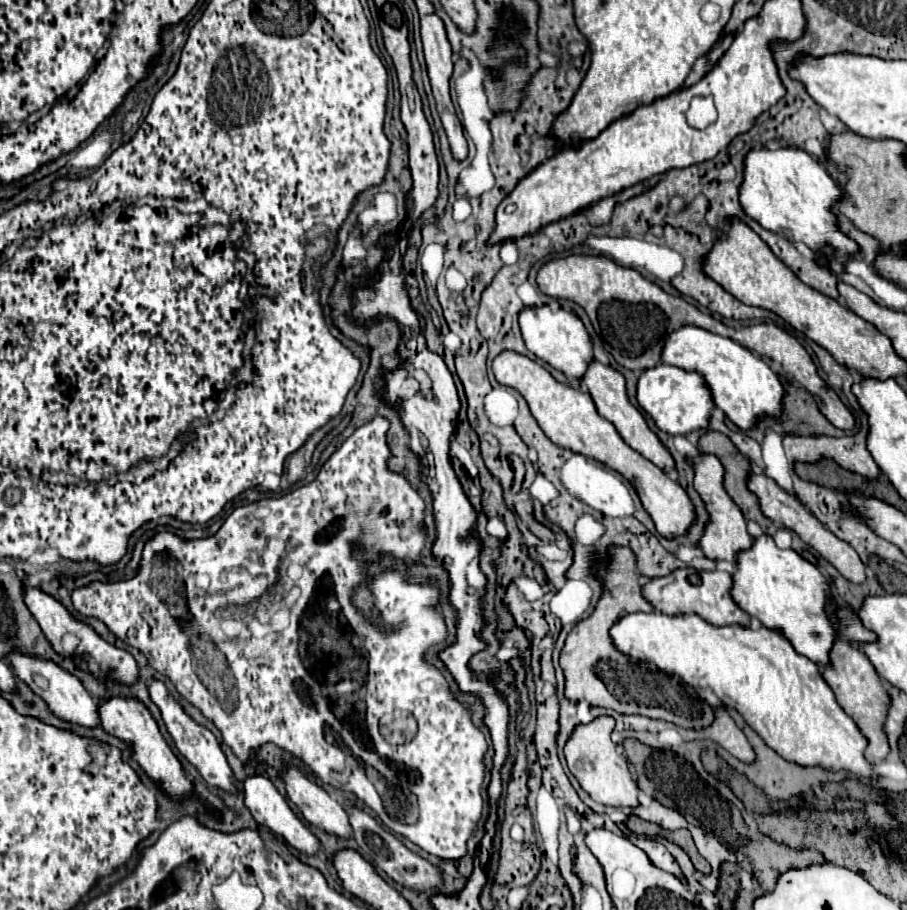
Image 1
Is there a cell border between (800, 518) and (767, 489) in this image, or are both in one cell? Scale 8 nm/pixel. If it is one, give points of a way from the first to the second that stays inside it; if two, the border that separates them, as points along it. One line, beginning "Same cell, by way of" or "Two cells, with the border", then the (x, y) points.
Same cell, by way of (801, 513)

